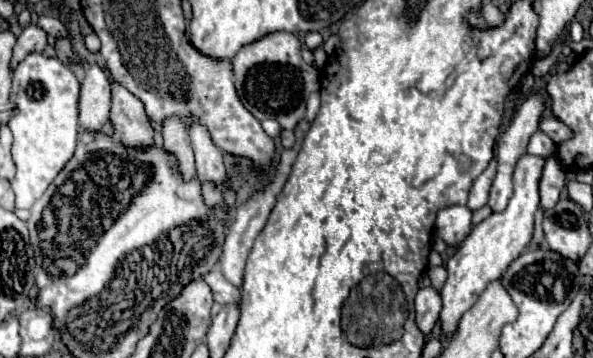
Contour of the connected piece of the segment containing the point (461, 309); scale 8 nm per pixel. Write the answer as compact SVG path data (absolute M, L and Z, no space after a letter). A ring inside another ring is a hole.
M524 153L516 167L514 167L514 193L508 201L508 207L500 213L488 215L484 221L476 223L468 235L468 239L458 247L458 251L450 257L446 263L448 269L448 281L442 287L442 311L440 311L440 321L442 329L452 337L456 333L460 317L476 303L476 299L482 295L482 291L492 283L494 279L500 279L500 275L506 271L506 267L526 251L526 247L532 241L532 231L534 231L534 219L536 211L540 207L540 191L538 183L542 177L546 159L538 155Z

